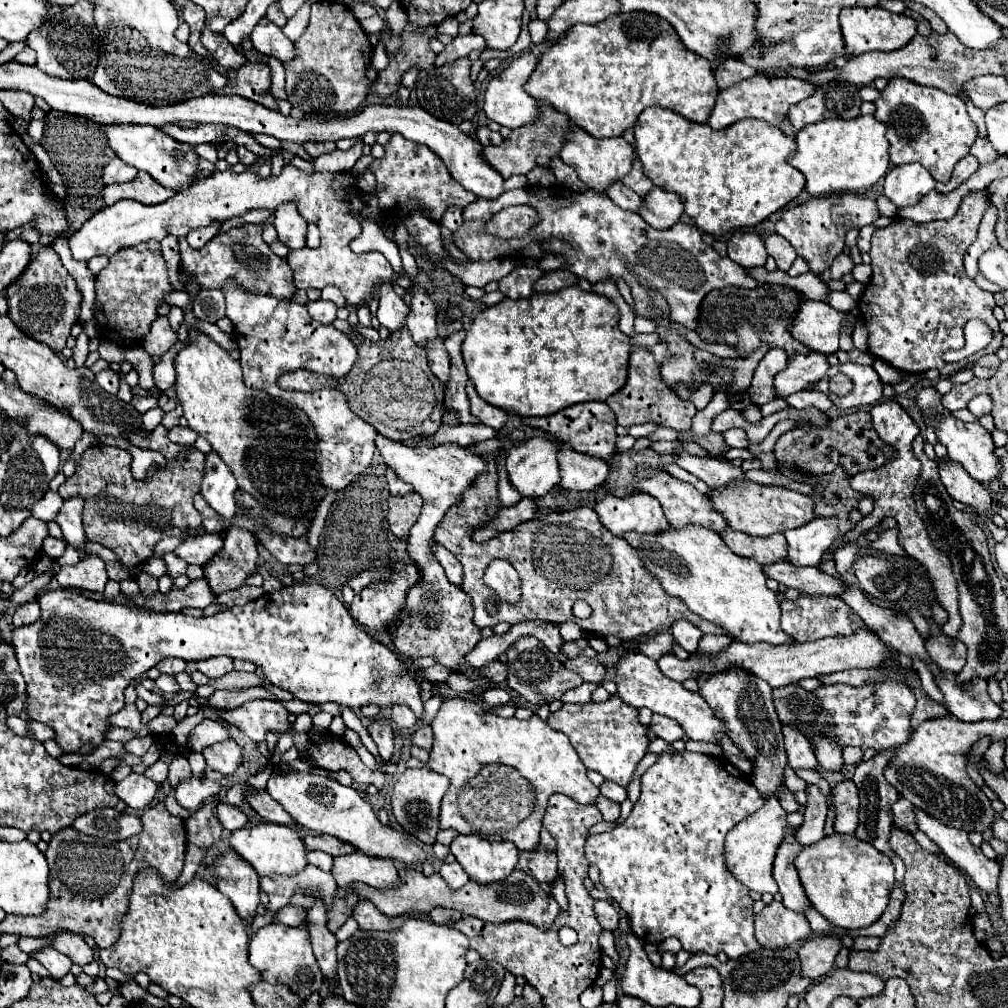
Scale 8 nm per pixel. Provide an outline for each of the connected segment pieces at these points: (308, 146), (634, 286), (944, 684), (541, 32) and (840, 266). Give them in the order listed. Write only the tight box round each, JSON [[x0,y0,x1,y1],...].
[[303,141,335,157],[453,185,759,329],[937,671,1001,723],[529,19,549,43],[819,255,853,281]]

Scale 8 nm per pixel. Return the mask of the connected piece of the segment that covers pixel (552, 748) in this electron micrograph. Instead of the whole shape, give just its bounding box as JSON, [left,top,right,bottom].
[429,697,599,851]

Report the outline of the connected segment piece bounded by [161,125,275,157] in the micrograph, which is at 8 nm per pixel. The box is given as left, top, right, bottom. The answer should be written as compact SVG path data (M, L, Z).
M163 125L163 131L167 131L173 139L189 143L189 145L199 145L199 143L213 143L219 145L219 141L229 143L229 145L243 145L245 149L249 149L251 153L265 157L265 155L273 155L273 149L267 149L263 145L259 145L249 133L245 131L237 131L229 125L199 125L195 129L181 129L177 125Z

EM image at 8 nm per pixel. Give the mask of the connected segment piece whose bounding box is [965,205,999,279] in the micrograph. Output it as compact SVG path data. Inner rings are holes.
M991 205L989 211L985 213L983 221L981 221L979 235L977 235L975 243L965 253L965 271L971 279L975 279L975 275L979 273L979 269L977 269L979 255L985 253L987 249L993 249L993 247L999 245L999 241L995 239L995 221L997 221L997 213L995 213L995 207Z

